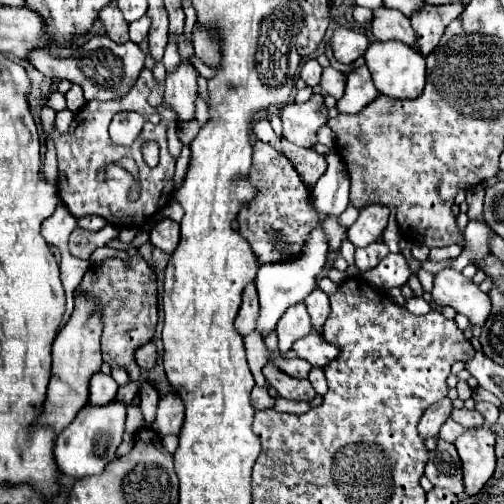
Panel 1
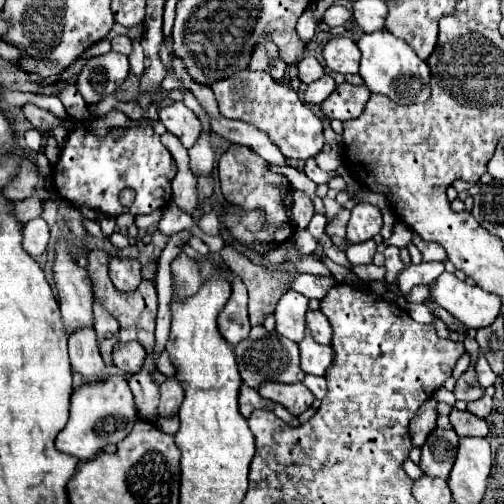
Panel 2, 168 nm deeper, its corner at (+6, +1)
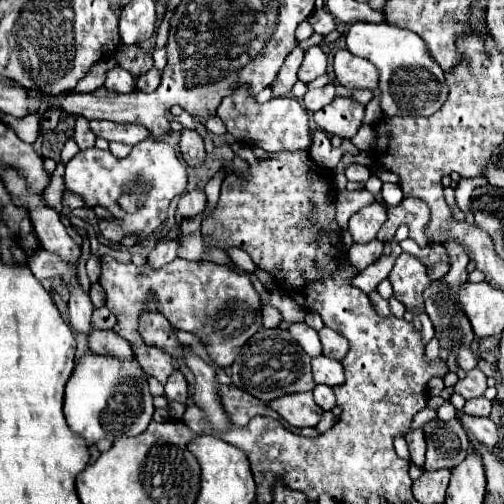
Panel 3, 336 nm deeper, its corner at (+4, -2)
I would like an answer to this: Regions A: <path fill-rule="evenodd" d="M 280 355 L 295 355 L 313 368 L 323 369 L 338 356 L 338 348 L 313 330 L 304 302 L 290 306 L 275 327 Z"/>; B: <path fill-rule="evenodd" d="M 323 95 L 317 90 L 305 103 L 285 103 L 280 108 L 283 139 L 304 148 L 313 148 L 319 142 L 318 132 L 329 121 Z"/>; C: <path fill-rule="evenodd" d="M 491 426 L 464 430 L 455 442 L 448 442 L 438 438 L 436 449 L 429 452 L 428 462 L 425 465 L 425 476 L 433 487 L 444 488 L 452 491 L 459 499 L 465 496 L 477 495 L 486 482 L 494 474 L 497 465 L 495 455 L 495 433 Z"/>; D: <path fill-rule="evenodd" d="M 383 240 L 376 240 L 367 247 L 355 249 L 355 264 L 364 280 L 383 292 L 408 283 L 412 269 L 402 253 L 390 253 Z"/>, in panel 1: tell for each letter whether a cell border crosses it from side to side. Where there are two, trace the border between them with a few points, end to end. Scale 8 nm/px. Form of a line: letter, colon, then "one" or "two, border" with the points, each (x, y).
A: two, border (313, 330), (298, 338), (291, 345), (292, 352)
B: one
C: two, border (455, 442), (454, 446), (460, 460), (461, 479), (465, 495)
D: two, border (389, 252), (376, 266), (370, 268), (362, 275)

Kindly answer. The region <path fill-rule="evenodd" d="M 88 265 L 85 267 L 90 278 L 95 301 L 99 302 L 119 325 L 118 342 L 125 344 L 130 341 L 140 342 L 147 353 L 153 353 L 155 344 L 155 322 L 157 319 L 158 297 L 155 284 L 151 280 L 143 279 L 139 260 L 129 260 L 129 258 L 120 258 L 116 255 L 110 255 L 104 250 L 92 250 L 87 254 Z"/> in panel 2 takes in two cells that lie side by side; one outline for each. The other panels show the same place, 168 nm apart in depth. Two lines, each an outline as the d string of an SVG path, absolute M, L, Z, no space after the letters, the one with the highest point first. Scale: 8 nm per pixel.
M92 250L87 254L88 265L85 267L90 278L95 301L99 302L119 325L118 342L125 344L130 341L140 342L147 353L153 353L155 344L155 322L157 319L158 297L155 284L151 280L142 279L140 284L131 292L121 292L112 283L109 276L111 255L104 250Z
M111 255L109 262L109 276L112 283L121 292L131 292L138 287L142 281L139 260L129 260Z

